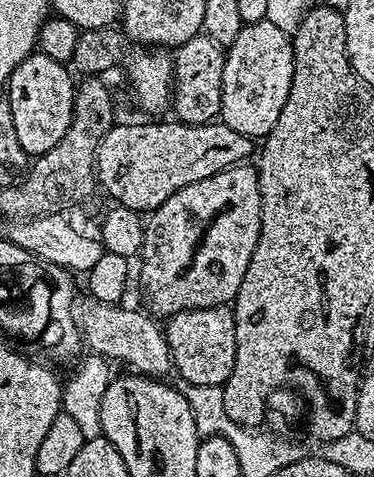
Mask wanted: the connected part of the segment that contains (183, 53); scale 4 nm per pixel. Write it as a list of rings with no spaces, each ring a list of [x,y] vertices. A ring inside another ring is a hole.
[[[199,35],[188,39],[188,43],[177,46],[173,58],[173,116],[185,125],[209,125],[221,114],[222,80],[226,49],[220,43]]]

